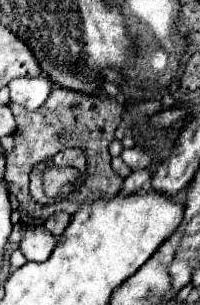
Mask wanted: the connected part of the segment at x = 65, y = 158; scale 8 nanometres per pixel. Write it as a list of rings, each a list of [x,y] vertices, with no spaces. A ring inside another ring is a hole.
[[[69,148],[59,152],[48,160],[48,164],[62,167],[71,166],[78,169],[81,174],[86,172],[86,158],[80,148]]]

